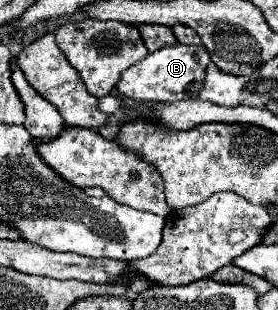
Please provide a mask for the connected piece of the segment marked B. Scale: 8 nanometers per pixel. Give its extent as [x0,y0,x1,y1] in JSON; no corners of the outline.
[117,43,211,103]

